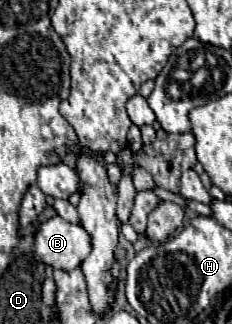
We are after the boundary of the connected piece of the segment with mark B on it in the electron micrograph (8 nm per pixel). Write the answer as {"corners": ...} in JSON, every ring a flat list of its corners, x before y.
{"corners":[[58,216,40,222,34,232,32,256,50,268,74,270,90,254,90,236,80,224,70,224]]}

